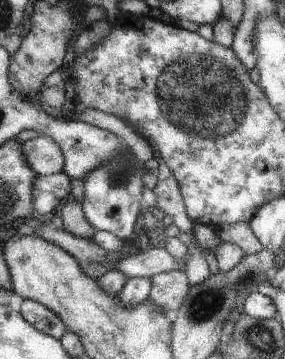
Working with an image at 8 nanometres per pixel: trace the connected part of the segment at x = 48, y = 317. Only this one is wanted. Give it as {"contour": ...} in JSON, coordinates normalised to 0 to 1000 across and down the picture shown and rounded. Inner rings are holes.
{"contour":[[[77,833],[67,872],[140,928],[158,928],[189,944],[207,947],[232,922],[214,889],[193,872],[123,838]]]}

